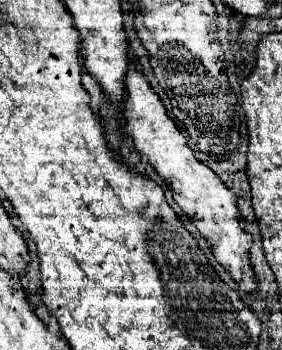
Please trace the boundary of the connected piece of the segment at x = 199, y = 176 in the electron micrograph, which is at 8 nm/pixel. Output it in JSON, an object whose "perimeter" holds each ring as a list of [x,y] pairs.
{"perimeter":[[[137,61],[131,63],[131,69],[127,73],[127,99],[125,99],[123,121],[125,121],[123,131],[133,137],[135,149],[141,155],[145,155],[151,167],[159,173],[159,177],[165,179],[175,203],[197,225],[201,237],[207,239],[209,249],[213,251],[217,263],[227,269],[227,273],[231,275],[233,281],[237,281],[241,291],[245,293],[259,291],[259,285],[249,261],[251,235],[243,231],[243,227],[239,227],[241,213],[237,209],[235,193],[227,189],[223,181],[207,165],[195,159],[193,151],[187,147],[187,139],[181,135],[177,125],[169,119],[159,95],[149,87]]]}

